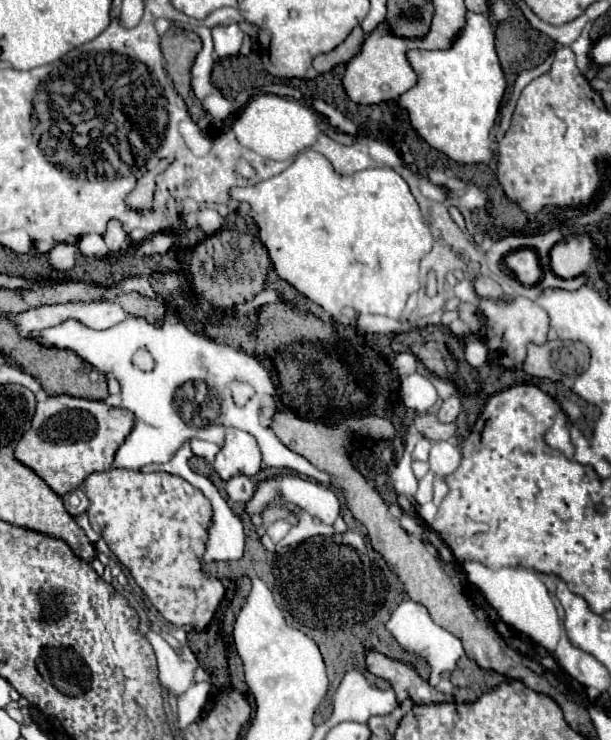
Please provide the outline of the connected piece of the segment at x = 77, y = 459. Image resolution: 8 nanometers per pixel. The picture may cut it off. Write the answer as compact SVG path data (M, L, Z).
M52 395L46 401L38 401L32 427L16 445L16 459L38 473L54 493L64 495L76 489L90 473L112 467L114 453L130 435L134 421L132 411L110 407L104 401Z

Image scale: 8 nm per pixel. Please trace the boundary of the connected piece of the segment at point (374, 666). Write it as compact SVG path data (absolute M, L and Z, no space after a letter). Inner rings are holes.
M370 649L366 655L366 667L370 673L386 679L392 683L398 701L404 701L410 697L414 703L442 703L452 701L452 695L436 691L428 681L424 681L414 665L390 659L376 649Z

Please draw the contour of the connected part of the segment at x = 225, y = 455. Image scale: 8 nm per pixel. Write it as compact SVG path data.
M240 429L226 431L226 443L218 451L214 461L214 471L226 481L234 475L256 475L260 471L260 449L256 439Z

